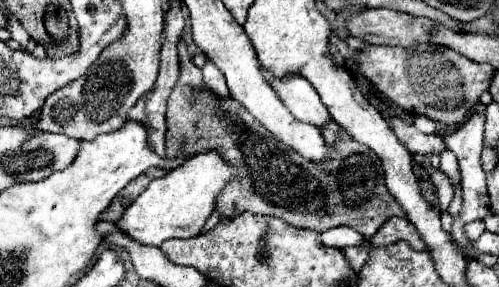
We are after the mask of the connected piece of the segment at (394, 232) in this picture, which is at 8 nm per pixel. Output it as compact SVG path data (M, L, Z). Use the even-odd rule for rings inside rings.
M406 218L400 220L388 220L388 224L384 224L384 228L380 228L380 232L376 232L376 236L372 236L372 246L390 246L398 240L408 240L408 244L416 250L426 250L426 244L422 242L416 226L412 222L408 222Z

